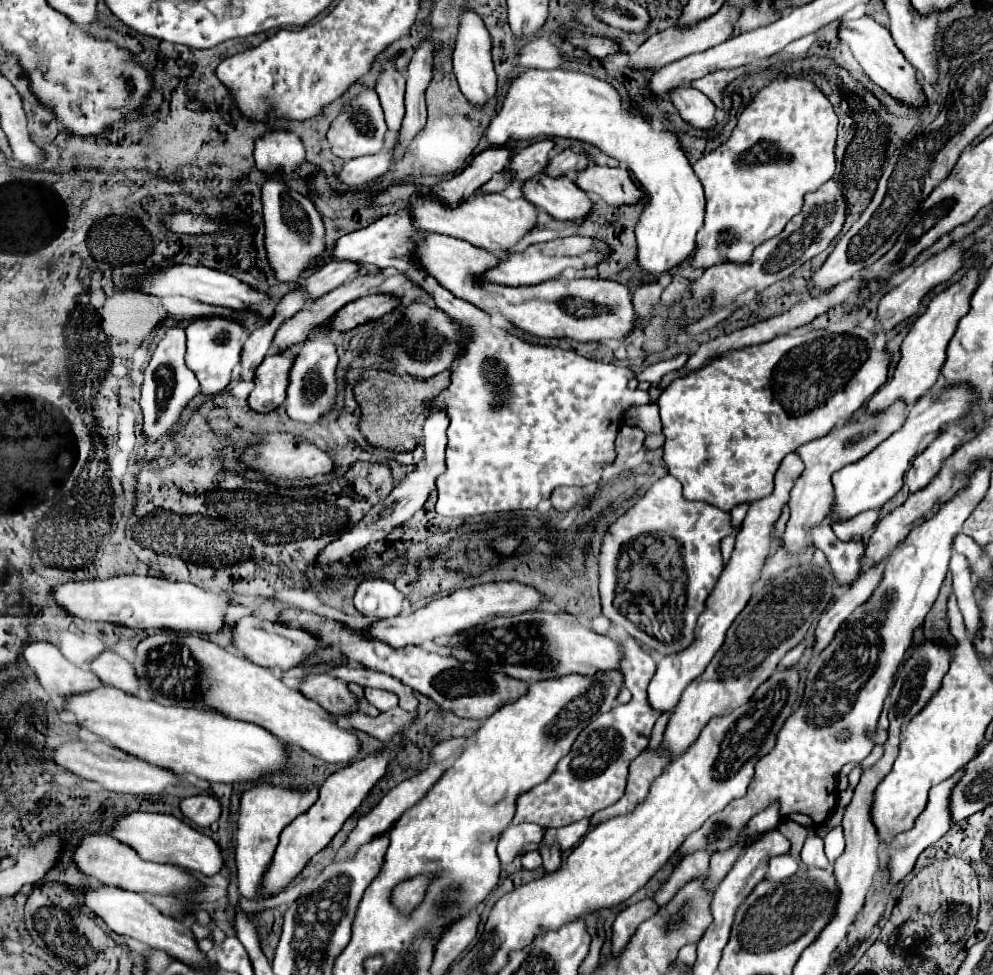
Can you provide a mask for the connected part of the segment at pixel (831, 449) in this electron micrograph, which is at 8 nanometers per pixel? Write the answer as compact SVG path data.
M896 402L886 412L866 416L864 420L858 420L858 422L840 424L834 430L830 430L830 434L826 434L824 438L812 440L812 442L808 442L796 450L806 468L804 468L802 476L798 478L796 486L792 488L790 502L788 502L790 520L788 520L786 532L782 536L782 546L790 554L798 554L804 548L812 546L810 544L810 526L818 526L818 522L822 522L828 516L828 510L832 504L832 486L830 486L832 474L838 472L842 466L858 462L860 458L864 458L872 448L876 448L890 434L894 434L902 426L904 420L906 420L906 406L904 406L904 402Z

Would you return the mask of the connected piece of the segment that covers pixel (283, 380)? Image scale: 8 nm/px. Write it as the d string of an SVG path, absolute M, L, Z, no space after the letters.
M286 350L274 356L270 354L262 360L254 374L254 390L248 396L248 406L254 412L266 414L276 410L284 402L292 358L294 352Z

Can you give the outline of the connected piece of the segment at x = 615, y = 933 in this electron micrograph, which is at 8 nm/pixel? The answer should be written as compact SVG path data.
M648 898L648 900L642 900L638 904L632 904L628 906L626 910L622 910L612 926L612 954L618 956L622 954L622 950L626 948L626 942L630 942L630 938L634 936L634 930L646 920L646 918L652 918L656 912L658 912L658 904Z

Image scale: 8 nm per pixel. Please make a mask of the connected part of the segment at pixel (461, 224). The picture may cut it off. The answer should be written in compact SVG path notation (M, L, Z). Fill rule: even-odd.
M406 184L406 186L392 186L390 190L378 194L374 198L374 204L394 204L394 202L406 202L410 200L412 208L412 218L414 224L424 230L424 232L442 232L466 242L472 242L478 248L484 250L512 250L532 228L538 226L538 210L534 204L530 204L526 198L518 200L508 200L502 194L476 194L472 200L464 200L458 208L450 210L446 206L440 206L438 202L424 198L416 192L416 186Z

